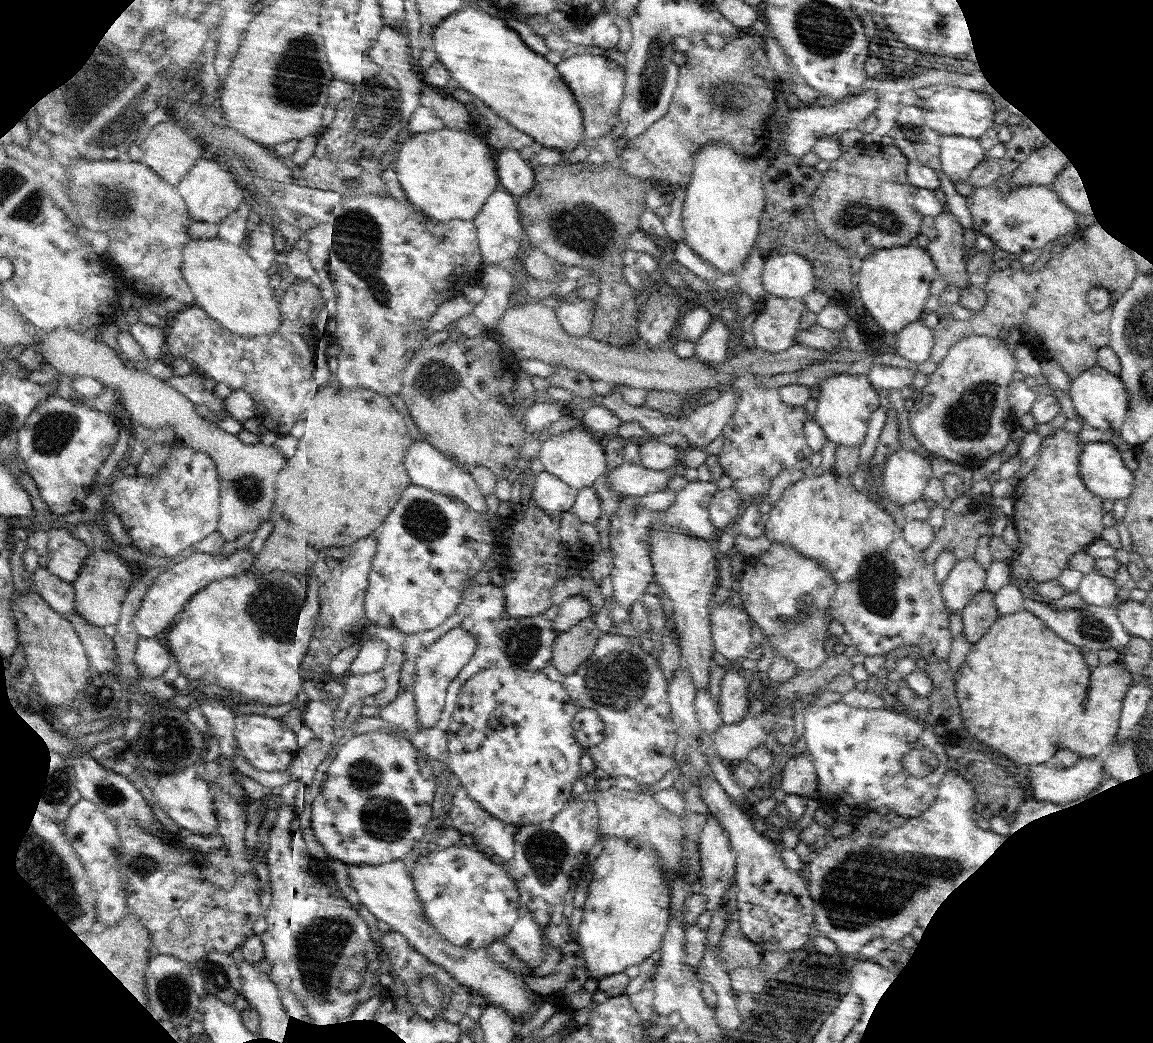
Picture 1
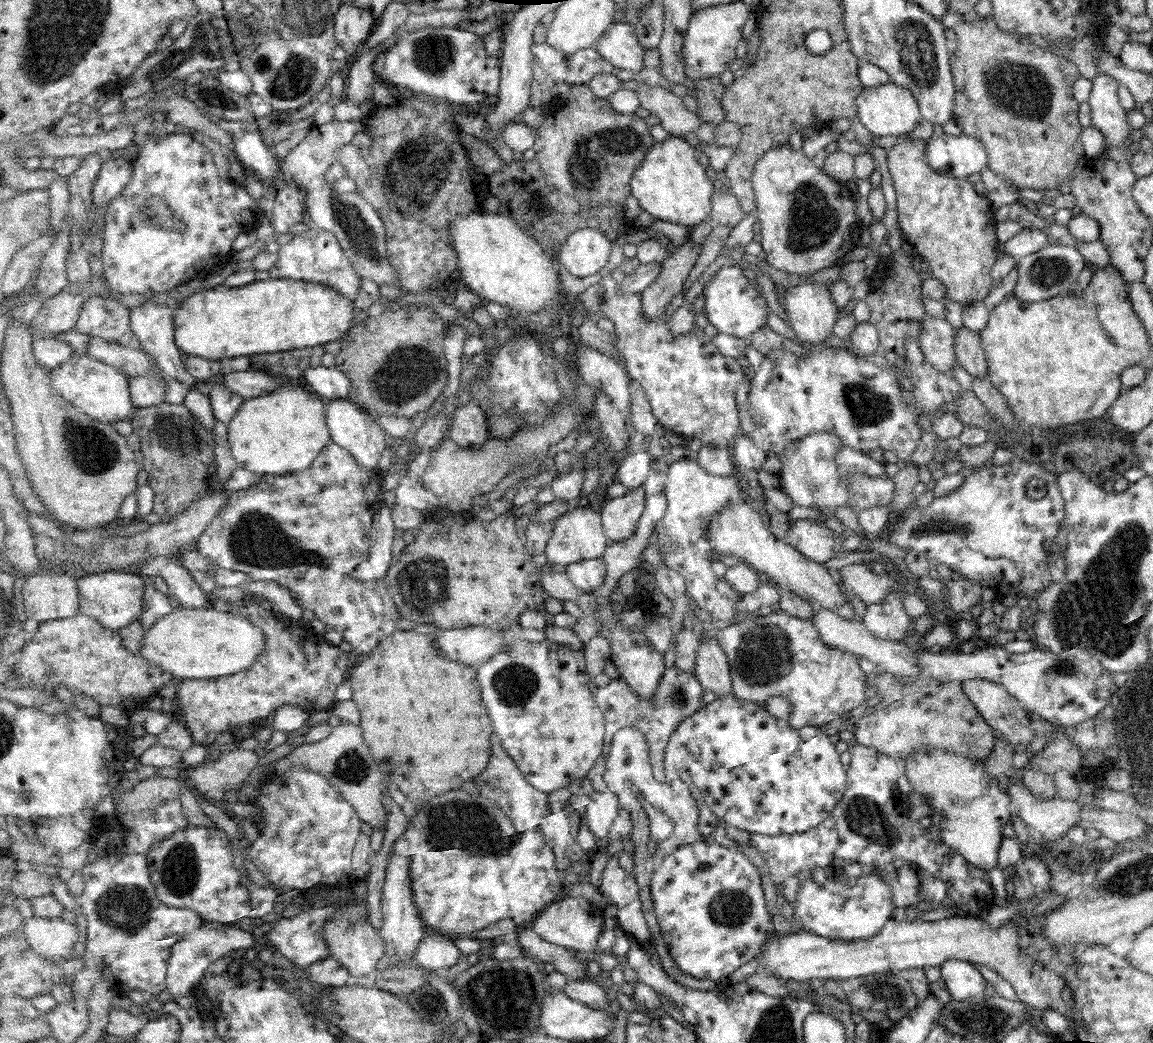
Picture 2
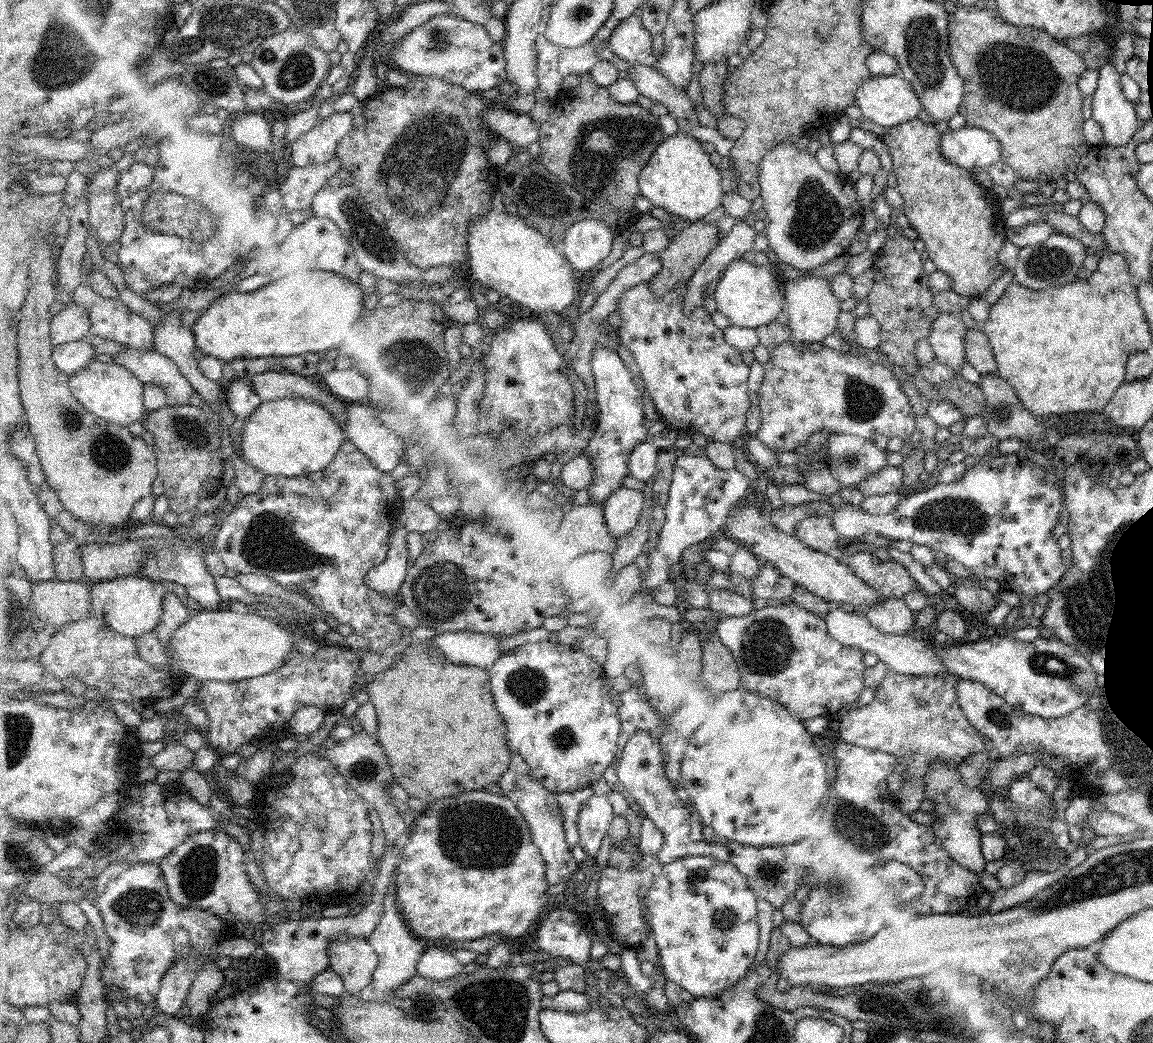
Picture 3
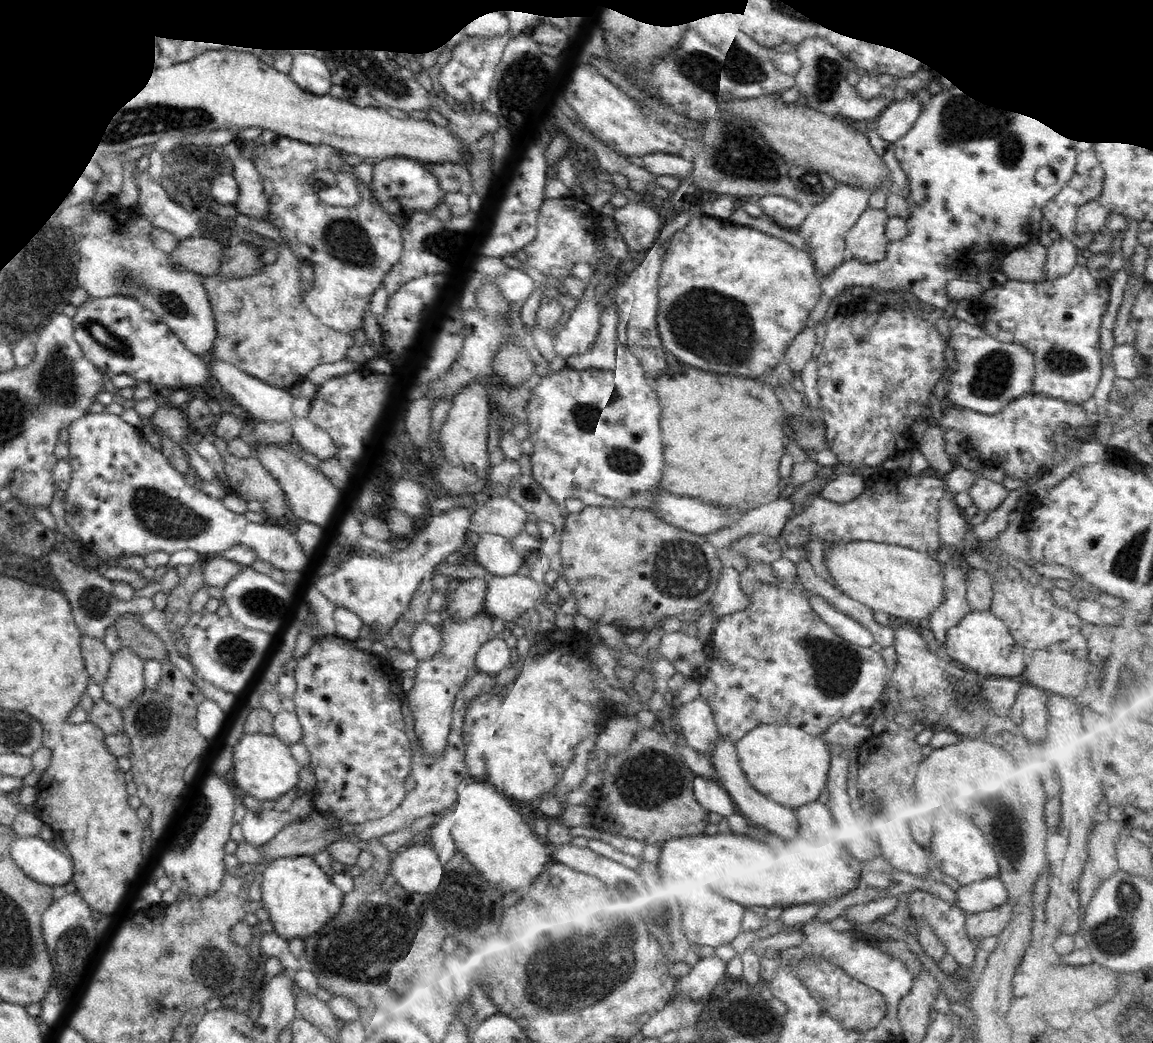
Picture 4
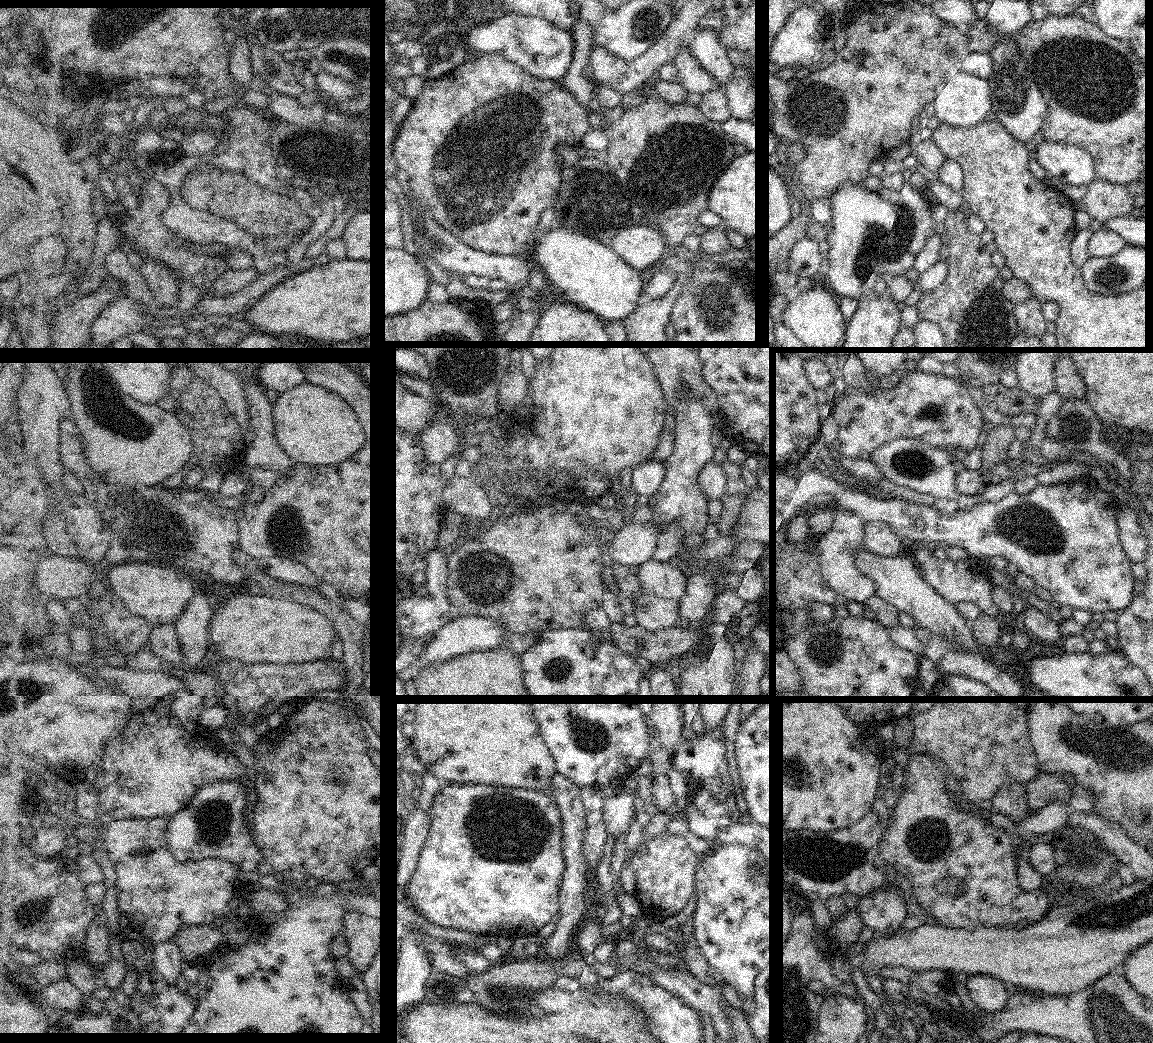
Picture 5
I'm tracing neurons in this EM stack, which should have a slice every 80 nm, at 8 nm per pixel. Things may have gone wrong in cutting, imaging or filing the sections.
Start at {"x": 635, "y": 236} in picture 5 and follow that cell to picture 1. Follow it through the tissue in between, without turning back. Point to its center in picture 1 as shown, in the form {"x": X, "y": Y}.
{"x": 789, "y": 277}

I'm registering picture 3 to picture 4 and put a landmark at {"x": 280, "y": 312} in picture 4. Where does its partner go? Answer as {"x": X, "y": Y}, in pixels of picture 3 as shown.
{"x": 911, "y": 746}

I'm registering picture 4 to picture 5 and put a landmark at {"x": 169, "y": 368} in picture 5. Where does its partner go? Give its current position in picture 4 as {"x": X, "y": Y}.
{"x": 936, "y": 845}

